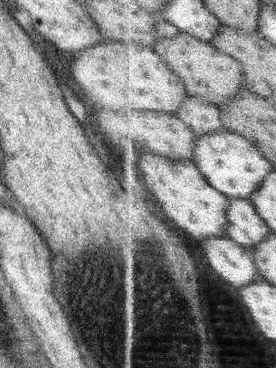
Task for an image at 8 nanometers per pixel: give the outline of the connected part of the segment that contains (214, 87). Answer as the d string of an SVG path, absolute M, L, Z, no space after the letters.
M180 32L174 38L166 37L160 40L160 44L156 44L156 50L158 54L162 54L168 66L183 79L190 97L203 97L218 106L235 97L242 87L247 87L242 62L188 33Z

